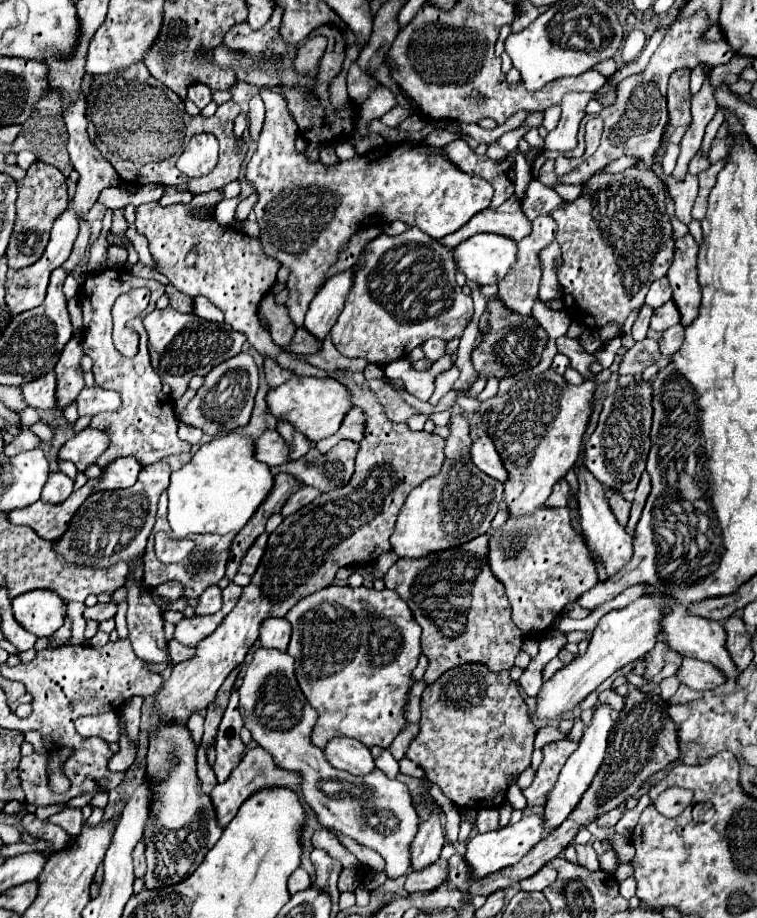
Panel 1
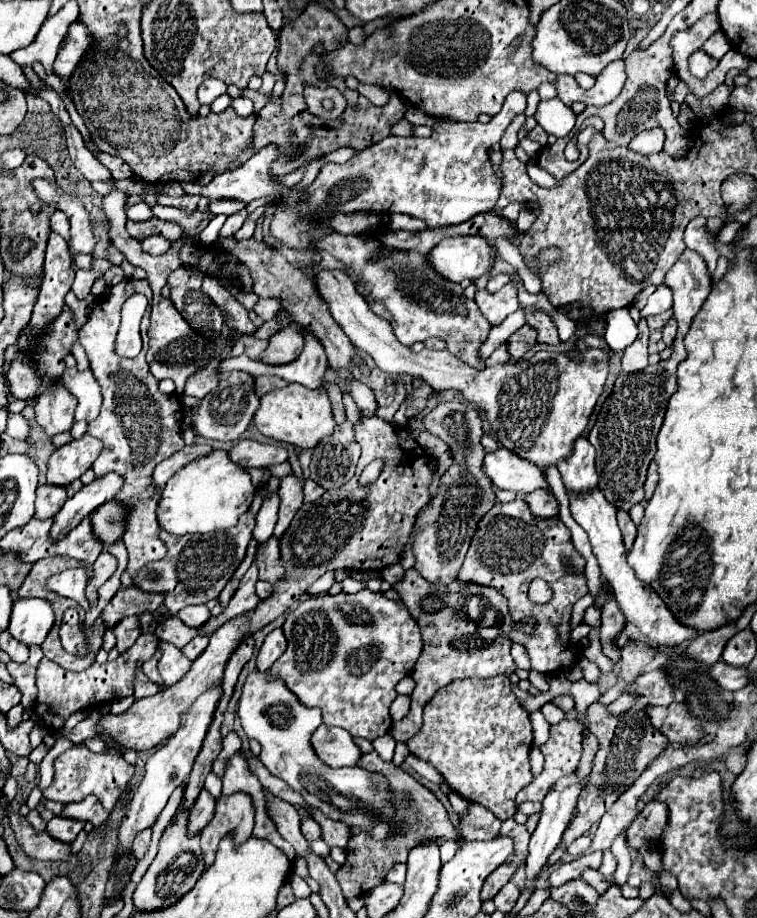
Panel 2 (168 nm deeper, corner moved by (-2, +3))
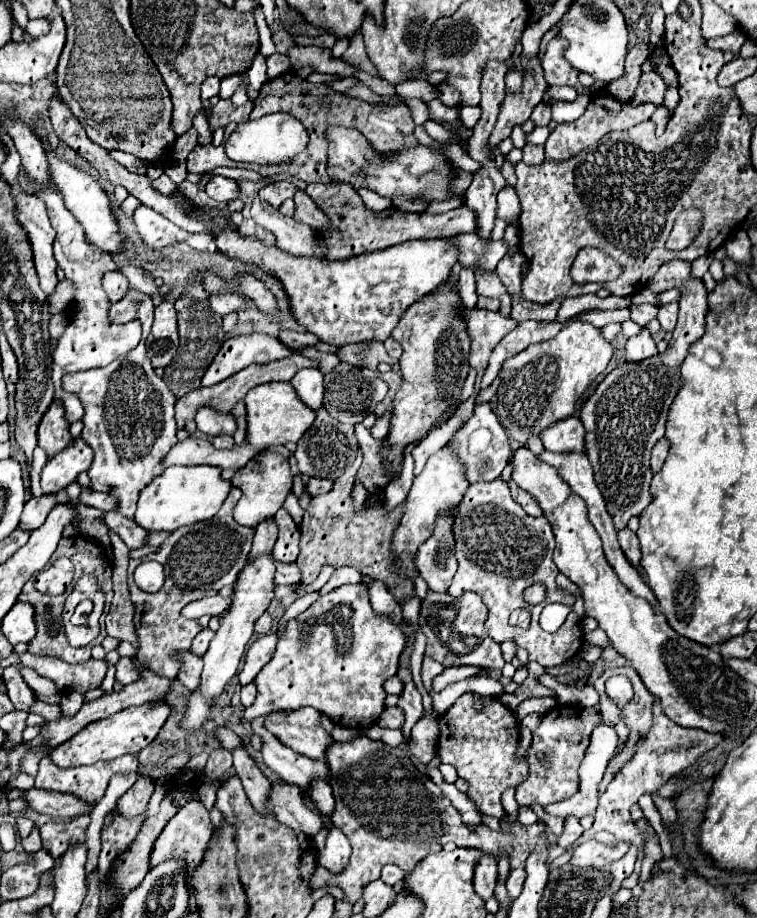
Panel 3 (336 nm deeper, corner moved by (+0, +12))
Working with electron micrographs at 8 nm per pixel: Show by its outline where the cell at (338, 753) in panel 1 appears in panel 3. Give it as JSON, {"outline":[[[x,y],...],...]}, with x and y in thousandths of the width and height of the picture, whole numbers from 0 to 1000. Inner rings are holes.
{"outline":[[[398,771],[384,776],[382,780],[363,778],[350,791],[382,815],[390,819],[400,819],[408,826],[424,828],[432,824],[432,817],[440,810],[437,800],[427,793],[419,773]]]}

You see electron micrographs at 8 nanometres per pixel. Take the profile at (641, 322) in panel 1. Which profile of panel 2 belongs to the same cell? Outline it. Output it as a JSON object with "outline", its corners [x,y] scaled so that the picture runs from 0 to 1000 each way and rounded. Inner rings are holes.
{"outline":[[[847,347],[844,352],[844,367],[836,376],[831,376],[826,380],[826,387],[823,387],[823,404],[826,406],[839,406],[839,404],[847,404],[852,402],[857,395],[855,395],[855,369],[857,369],[857,356],[852,352],[852,347]]]}

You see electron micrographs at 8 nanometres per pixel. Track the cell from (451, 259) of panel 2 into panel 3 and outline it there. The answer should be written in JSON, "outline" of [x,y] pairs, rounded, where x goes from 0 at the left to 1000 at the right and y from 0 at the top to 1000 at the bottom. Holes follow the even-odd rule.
{"outline":[[[287,253],[281,257],[287,264],[287,270],[297,275],[305,281],[316,281],[321,285],[337,285],[350,296],[358,296],[366,301],[376,314],[376,318],[384,325],[387,344],[413,364],[421,366],[421,370],[440,375],[440,377],[456,377],[456,375],[474,375],[482,370],[511,370],[517,359],[524,355],[524,349],[535,336],[540,336],[546,329],[551,329],[556,322],[567,320],[577,312],[583,312],[596,294],[598,288],[606,283],[606,272],[598,268],[598,261],[593,259],[567,259],[567,261],[546,261],[535,264],[503,275],[490,275],[482,279],[469,279],[469,283],[392,283],[392,279],[376,279],[363,268],[347,268],[334,257],[318,257],[316,253]]]}

